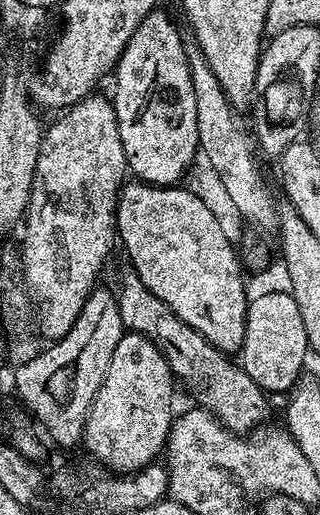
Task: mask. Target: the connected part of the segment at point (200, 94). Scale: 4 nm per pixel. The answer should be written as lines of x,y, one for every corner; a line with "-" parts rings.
194,40
186,43
189,72
193,80
193,88
197,96
197,136
199,148
210,163
217,168
218,175
226,185
229,197
236,205
237,212
248,223
251,222
259,230
274,231
279,225
276,199
271,199
263,178
259,175
259,166
255,163
253,153
253,138
249,133
249,126
239,119
240,111
225,96
225,88
221,88
213,68
209,68
209,60
201,52
201,48

